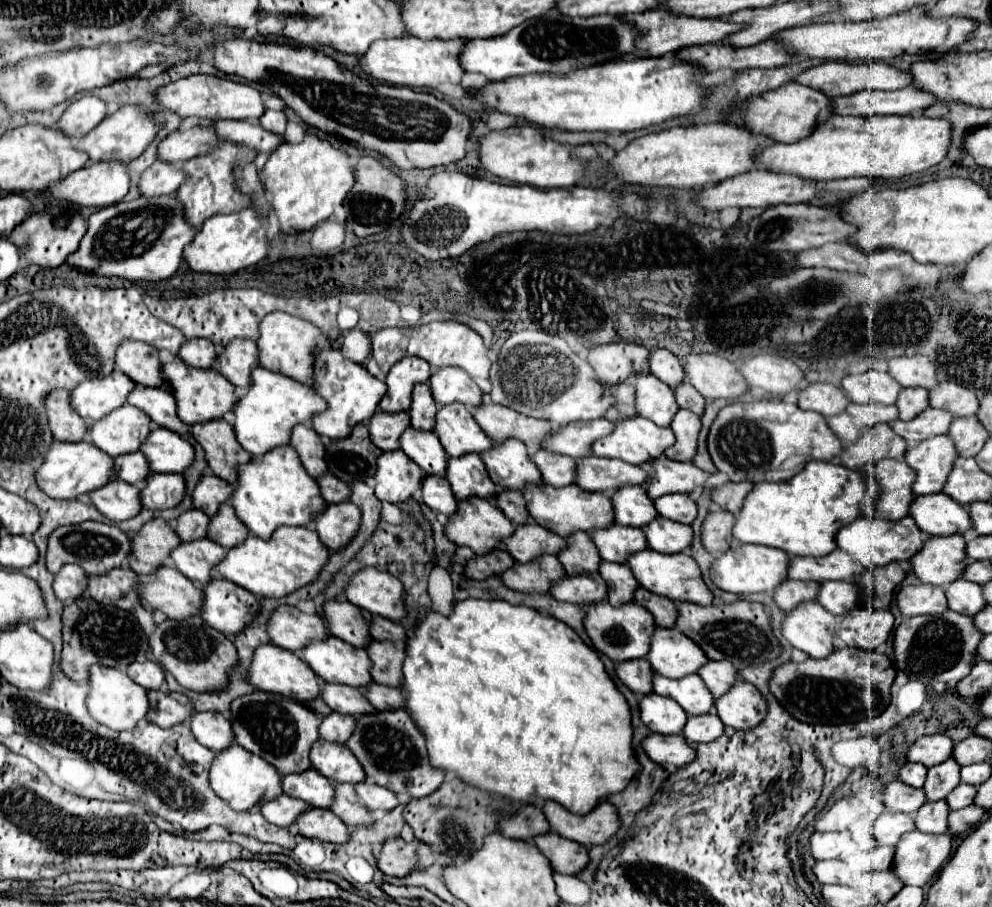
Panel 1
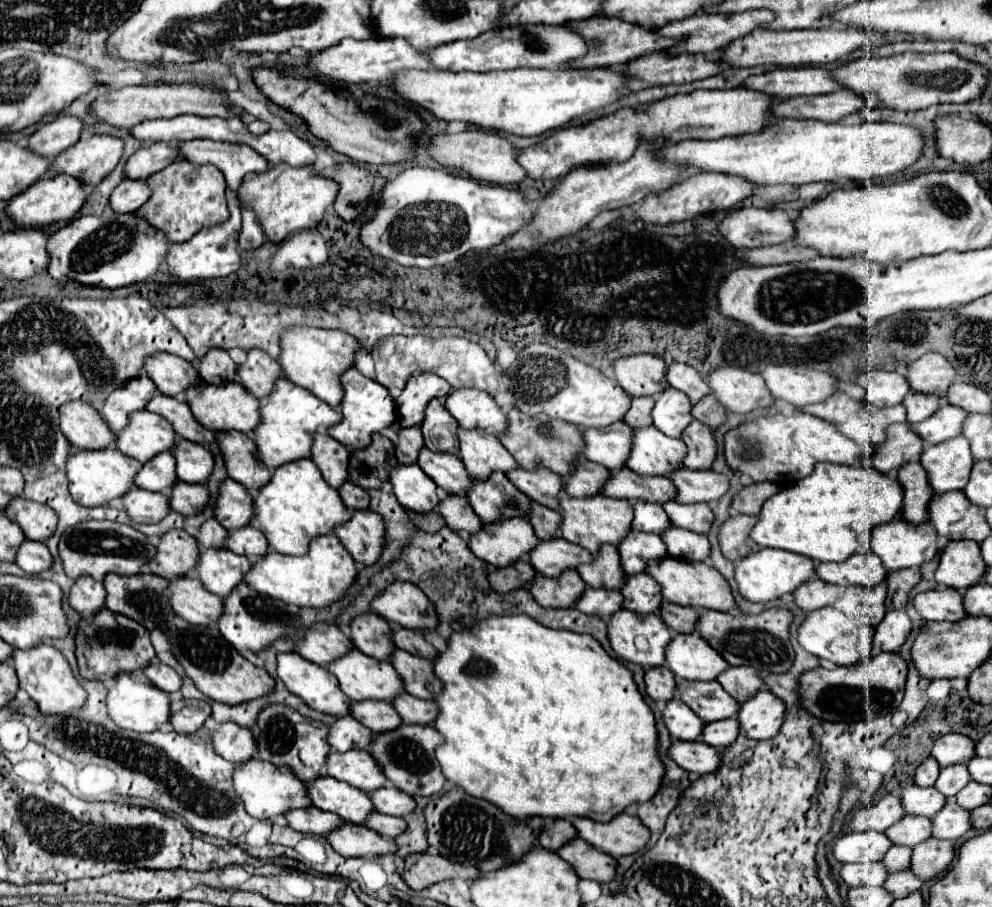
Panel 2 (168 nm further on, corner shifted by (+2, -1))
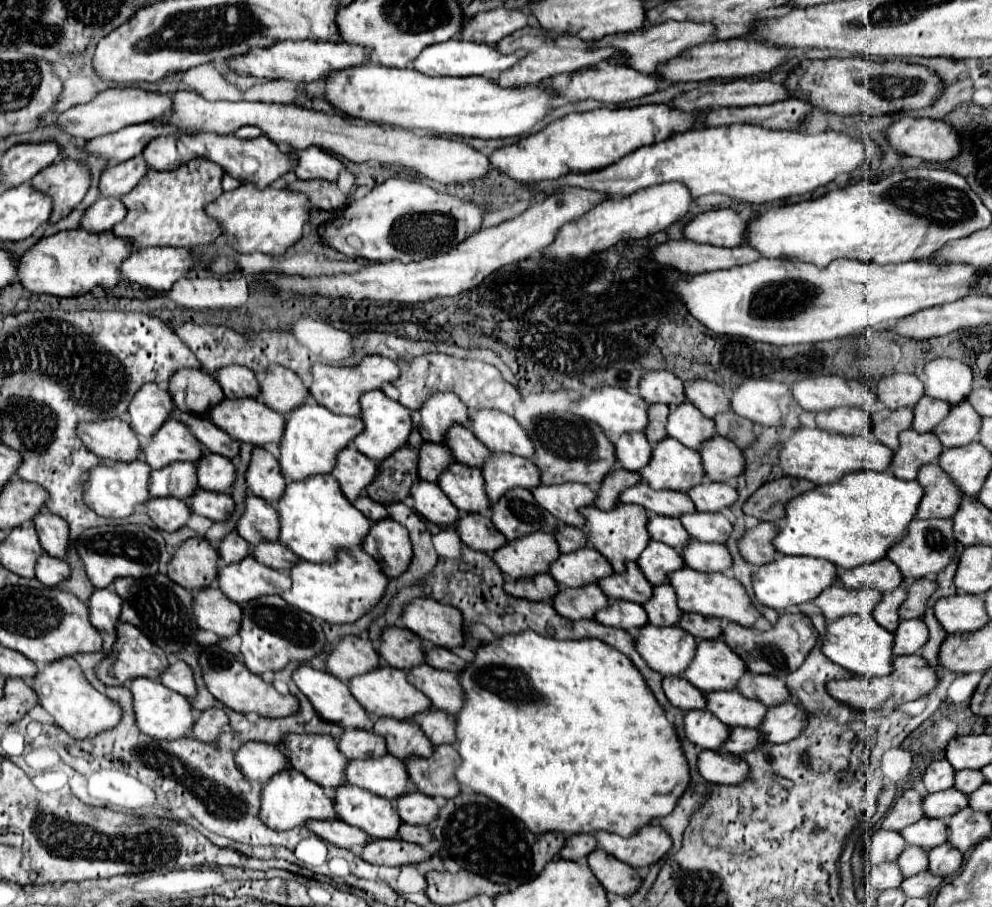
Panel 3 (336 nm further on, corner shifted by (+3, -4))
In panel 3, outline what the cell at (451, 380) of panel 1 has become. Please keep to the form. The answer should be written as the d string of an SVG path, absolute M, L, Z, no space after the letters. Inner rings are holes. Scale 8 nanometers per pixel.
M475 410L471 412L473 434L493 452L517 454L523 458L535 456L535 446L519 422L505 412Z

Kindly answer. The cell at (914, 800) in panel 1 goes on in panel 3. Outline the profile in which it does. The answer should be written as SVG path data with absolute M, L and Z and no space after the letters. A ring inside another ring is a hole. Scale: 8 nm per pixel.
M955 788L927 794L923 802L925 816L929 818L949 818L967 806L969 806L969 796Z

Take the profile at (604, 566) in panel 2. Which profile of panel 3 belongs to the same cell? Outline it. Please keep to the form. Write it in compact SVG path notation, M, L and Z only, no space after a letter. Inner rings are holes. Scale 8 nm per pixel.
M627 562L625 574L613 574L601 580L599 586L611 600L629 600L643 604L653 596L653 584L645 580L641 568L635 562Z

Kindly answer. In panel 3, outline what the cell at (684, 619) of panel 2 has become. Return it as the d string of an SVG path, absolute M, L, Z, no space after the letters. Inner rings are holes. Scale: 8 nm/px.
M683 614L679 626L689 634L693 634L695 638L703 638L703 640L715 640L723 636L719 618L709 618L701 614Z

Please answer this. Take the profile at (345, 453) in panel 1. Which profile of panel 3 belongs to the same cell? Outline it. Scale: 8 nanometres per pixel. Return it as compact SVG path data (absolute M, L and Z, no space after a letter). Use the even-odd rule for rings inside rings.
M407 446L399 448L393 456L381 462L377 482L369 486L367 494L375 502L389 506L393 502L401 502L411 496L411 486L421 480L419 472L419 456L411 452Z

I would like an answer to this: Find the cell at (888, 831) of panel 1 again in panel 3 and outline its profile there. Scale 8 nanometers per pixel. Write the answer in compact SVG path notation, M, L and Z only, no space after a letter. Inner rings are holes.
M921 818L919 822L907 826L901 832L905 834L907 844L919 846L925 850L931 850L933 846L945 844L947 836L949 836L949 828L947 828L945 820L931 820L931 818Z

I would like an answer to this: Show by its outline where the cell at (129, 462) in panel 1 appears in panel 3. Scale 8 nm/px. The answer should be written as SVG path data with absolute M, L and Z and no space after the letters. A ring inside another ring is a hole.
M175 462L165 468L153 470L149 488L151 488L153 498L173 496L173 498L187 500L199 490L197 464L195 462Z

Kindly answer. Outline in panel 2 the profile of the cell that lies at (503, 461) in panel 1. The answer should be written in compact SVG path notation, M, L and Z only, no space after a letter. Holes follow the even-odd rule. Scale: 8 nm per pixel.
M516 467L512 471L506 471L506 477L514 487L518 487L518 491L528 495L532 501L558 511L558 493L562 491L560 475L548 471L546 467L536 467L532 471Z

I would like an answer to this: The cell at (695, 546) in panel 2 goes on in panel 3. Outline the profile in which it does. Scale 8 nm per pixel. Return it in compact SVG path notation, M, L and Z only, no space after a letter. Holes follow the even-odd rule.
M689 540L681 554L685 558L685 564L699 572L725 572L731 568L733 562L725 544Z

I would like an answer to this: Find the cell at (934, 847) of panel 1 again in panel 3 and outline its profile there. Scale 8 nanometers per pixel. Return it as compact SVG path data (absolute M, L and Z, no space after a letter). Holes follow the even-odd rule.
M941 844L929 850L929 870L937 876L951 876L963 864L963 854L951 844Z

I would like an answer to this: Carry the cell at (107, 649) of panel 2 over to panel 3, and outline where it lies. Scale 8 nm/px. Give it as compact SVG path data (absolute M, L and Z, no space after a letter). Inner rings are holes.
M129 624L117 626L117 642L113 652L111 674L125 684L133 678L157 680L159 674L169 666L165 652L155 646L141 630Z

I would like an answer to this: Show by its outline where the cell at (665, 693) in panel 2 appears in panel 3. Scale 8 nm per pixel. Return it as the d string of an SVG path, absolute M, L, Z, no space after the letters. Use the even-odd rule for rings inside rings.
M679 676L665 678L663 690L669 702L681 710L703 710L705 708L705 702L707 702L705 696L685 678L679 678Z

